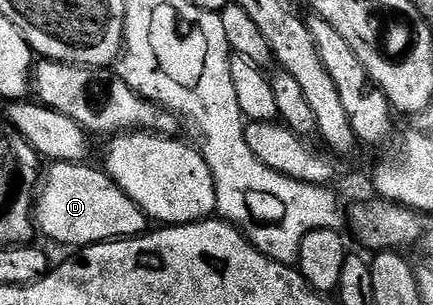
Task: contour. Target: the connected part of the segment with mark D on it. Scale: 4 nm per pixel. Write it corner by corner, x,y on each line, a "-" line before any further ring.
53,162
44,169
33,206
36,231
57,244
70,244
73,250
87,248
90,244
104,244
106,240
142,235
147,228
145,211
135,206
135,202
131,202
131,198
123,194
100,167
89,166
85,162

